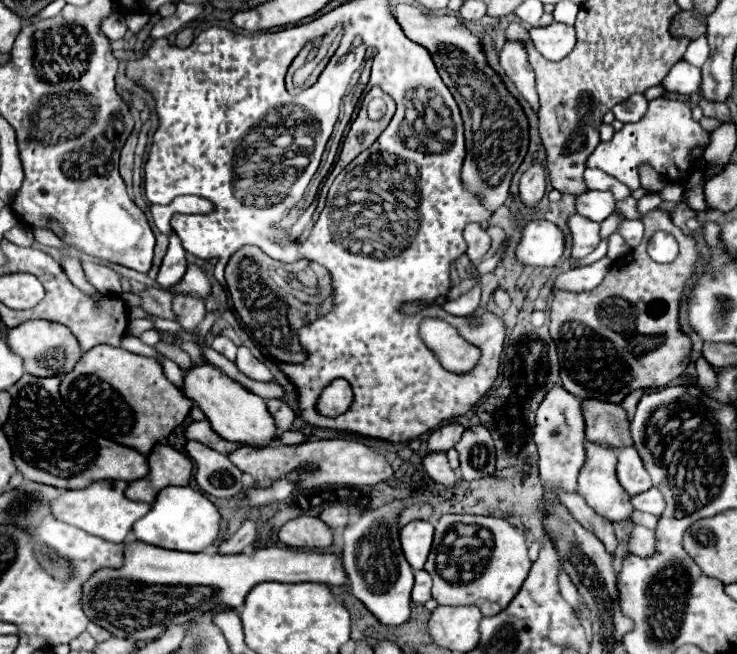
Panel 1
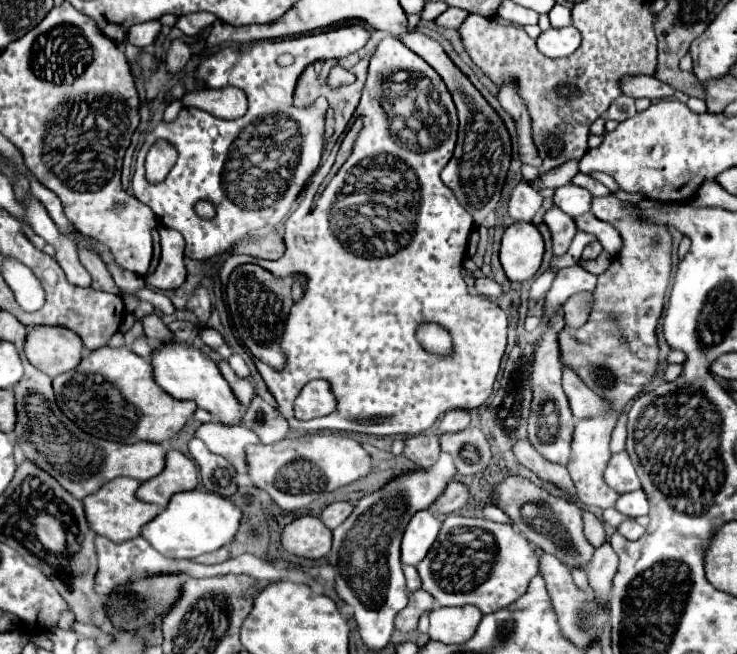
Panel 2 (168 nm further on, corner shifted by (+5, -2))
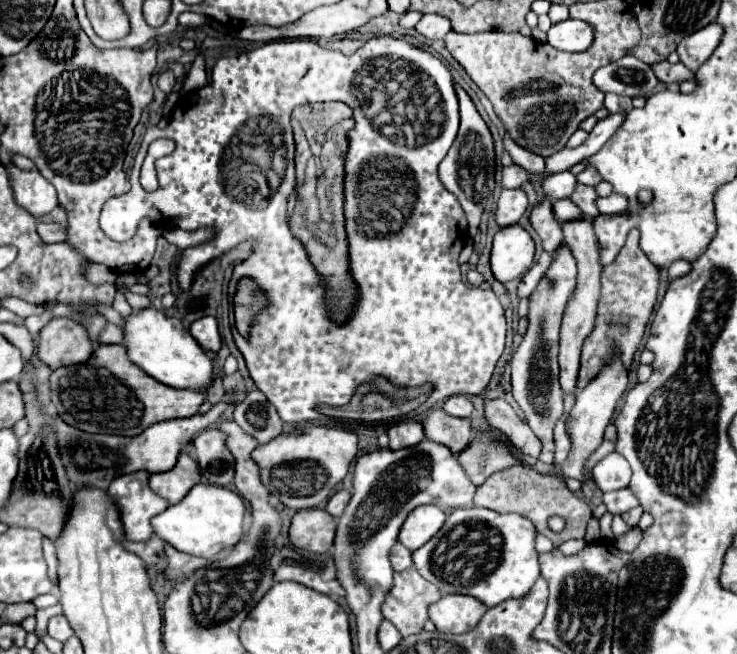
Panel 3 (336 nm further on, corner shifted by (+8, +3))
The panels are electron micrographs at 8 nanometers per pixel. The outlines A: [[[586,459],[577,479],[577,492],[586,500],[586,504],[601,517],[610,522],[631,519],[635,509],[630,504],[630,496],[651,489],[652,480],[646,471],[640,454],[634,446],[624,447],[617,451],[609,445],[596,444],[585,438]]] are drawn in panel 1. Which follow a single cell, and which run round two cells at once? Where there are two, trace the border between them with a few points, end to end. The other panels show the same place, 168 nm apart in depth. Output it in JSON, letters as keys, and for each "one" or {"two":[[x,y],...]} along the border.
{"A":{"two":[[616,451],[615,474],[619,484],[629,496]]}}

